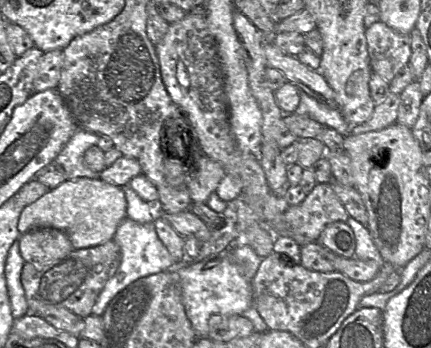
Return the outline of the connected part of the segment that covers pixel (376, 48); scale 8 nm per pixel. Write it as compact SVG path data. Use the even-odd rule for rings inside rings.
M379 21L366 28L365 36L372 72L390 83L409 63L412 53L410 34L399 33Z

